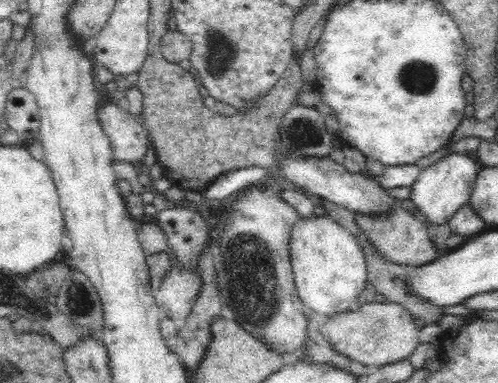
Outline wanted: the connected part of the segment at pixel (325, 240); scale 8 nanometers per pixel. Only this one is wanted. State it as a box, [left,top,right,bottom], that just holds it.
[289,215,369,319]

